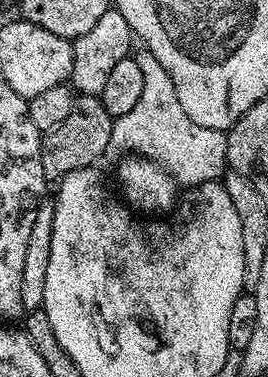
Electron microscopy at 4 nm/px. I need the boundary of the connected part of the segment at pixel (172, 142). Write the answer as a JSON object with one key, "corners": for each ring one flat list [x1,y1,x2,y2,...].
{"corners":[[146,48,138,50,134,57,144,75,144,91,132,111,113,120,110,151,121,152,120,154,133,153,138,157,147,158,161,166,178,185,185,188,216,181,227,166,226,133,219,129,204,128,189,119,177,99,172,77]]}

